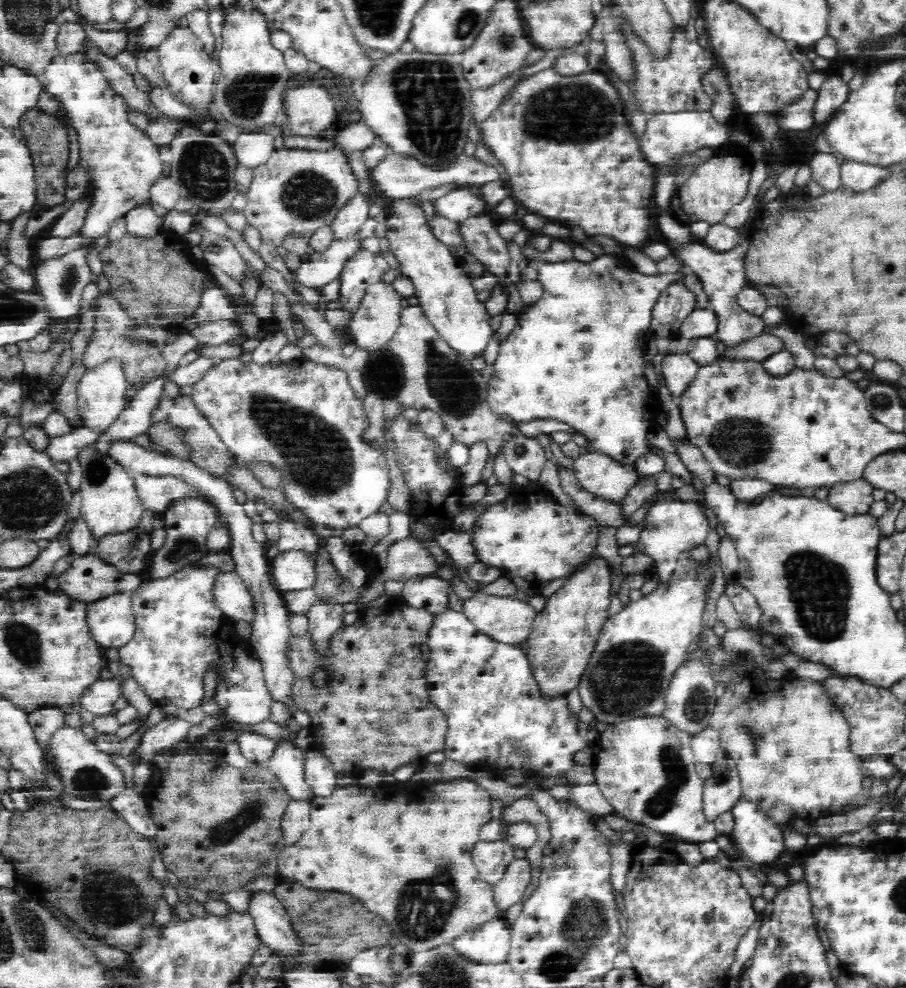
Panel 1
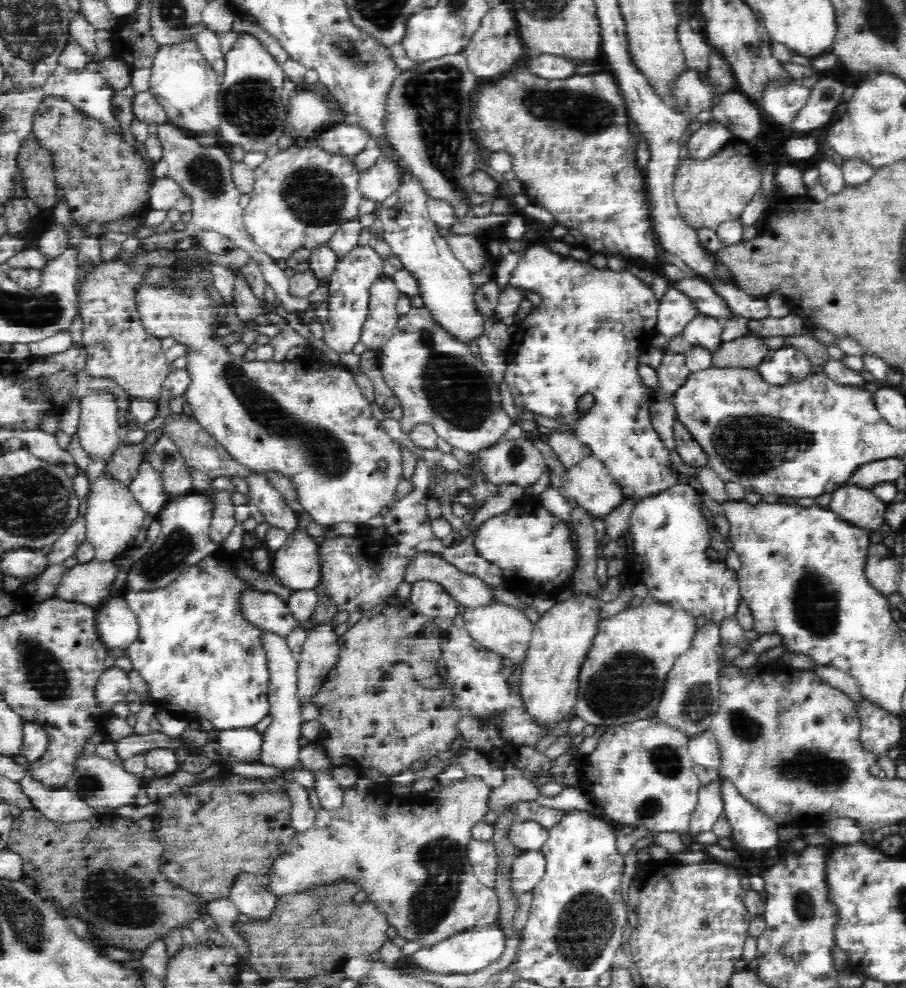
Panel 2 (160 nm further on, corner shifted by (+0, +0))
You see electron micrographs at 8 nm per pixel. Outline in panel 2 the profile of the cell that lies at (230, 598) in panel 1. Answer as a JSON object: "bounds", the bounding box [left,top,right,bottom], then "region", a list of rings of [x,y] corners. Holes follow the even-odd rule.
{"bounds":[236,586,299,637],"region":[[[248,586],[237,594],[236,602],[238,605],[238,612],[242,615],[242,618],[246,622],[257,626],[260,630],[268,629],[286,637],[289,630],[299,622],[294,618],[290,610],[288,610],[287,604],[280,600],[275,593],[263,593],[262,591]]]}

